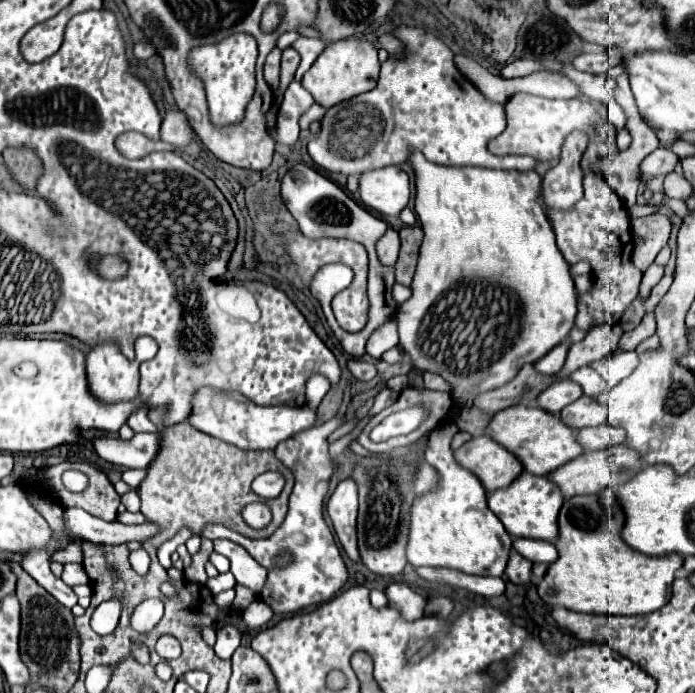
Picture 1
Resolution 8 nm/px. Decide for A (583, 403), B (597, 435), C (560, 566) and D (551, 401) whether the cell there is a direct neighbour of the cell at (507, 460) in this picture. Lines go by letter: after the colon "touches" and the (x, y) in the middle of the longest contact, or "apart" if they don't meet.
A: apart
B: apart
C: apart
D: apart

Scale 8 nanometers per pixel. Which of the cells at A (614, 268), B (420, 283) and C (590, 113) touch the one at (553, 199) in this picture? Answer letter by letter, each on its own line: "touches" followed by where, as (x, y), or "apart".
A: touches (575, 203)
B: touches (541, 195)
C: touches (569, 134)

